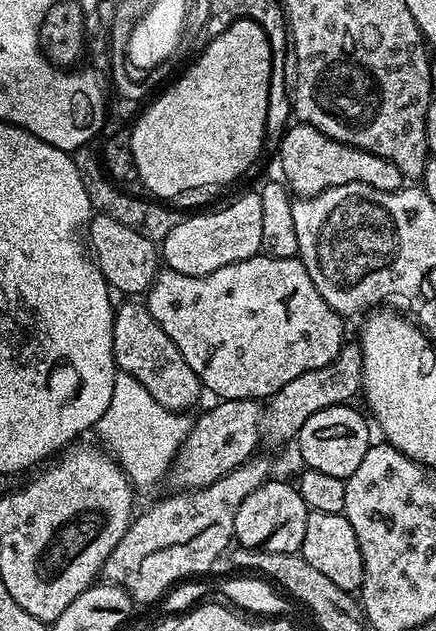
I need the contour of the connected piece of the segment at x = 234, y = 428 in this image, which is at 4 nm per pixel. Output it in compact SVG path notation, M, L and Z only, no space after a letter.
M227 398L216 404L218 406L195 418L187 440L173 457L167 478L177 485L178 491L202 490L254 457L256 450L253 449L261 438L262 403L251 398Z

